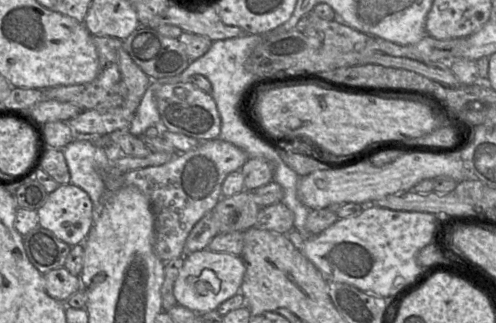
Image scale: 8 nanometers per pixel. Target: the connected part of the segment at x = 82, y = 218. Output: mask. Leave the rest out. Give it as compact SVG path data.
M59 184L51 193L48 193L44 204L37 209L38 225L50 230L63 242L75 246L84 240L95 222L95 207L89 195L80 187L68 184Z

